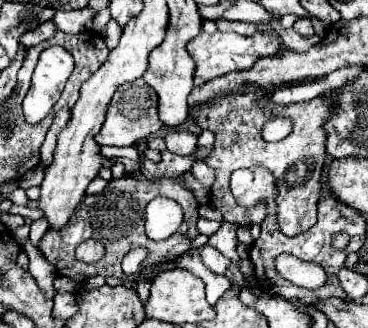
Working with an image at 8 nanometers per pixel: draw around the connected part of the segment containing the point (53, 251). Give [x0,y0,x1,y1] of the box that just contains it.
[39,174,199,284]

